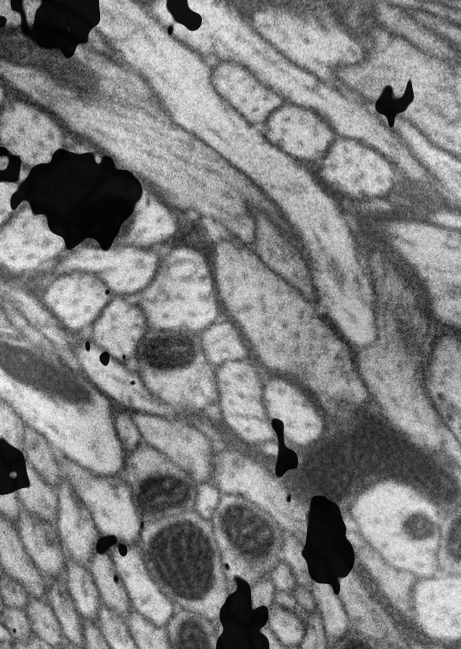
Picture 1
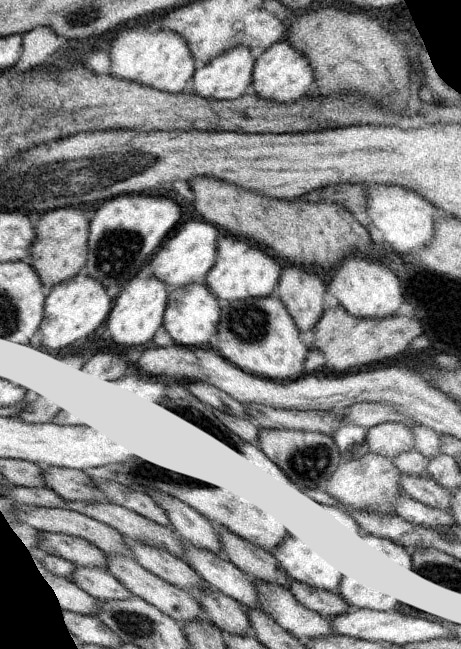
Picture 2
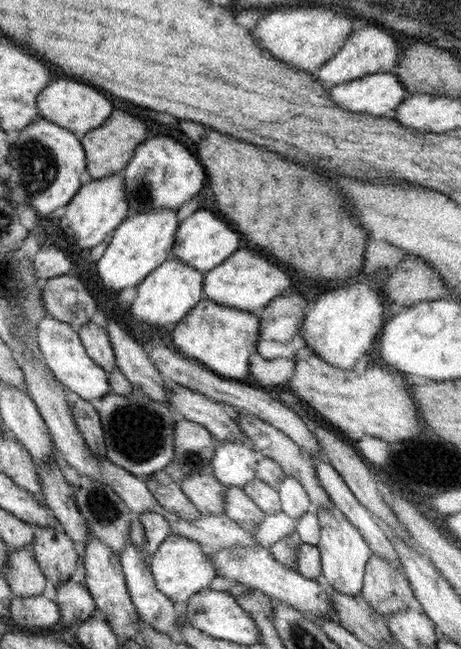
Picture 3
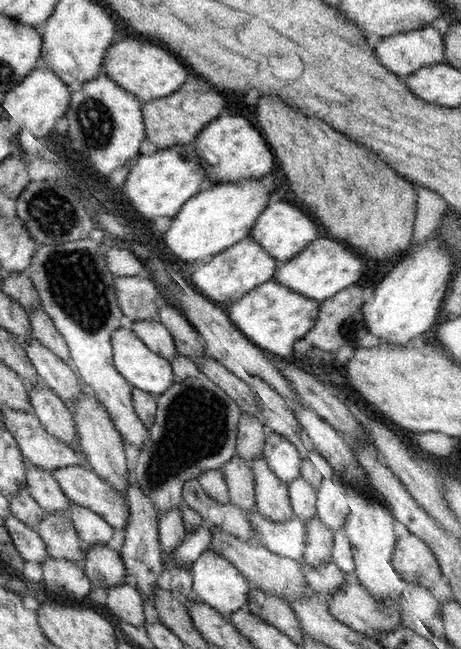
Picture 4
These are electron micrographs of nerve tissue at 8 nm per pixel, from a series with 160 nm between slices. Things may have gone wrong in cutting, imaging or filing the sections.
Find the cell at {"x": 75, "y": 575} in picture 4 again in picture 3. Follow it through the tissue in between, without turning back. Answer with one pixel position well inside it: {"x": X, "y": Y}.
{"x": 38, "y": 613}

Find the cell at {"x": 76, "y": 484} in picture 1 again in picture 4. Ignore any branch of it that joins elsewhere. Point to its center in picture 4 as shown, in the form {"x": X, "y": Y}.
{"x": 217, "y": 581}

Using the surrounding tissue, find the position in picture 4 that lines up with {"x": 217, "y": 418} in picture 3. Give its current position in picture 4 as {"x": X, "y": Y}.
{"x": 270, "y": 420}

